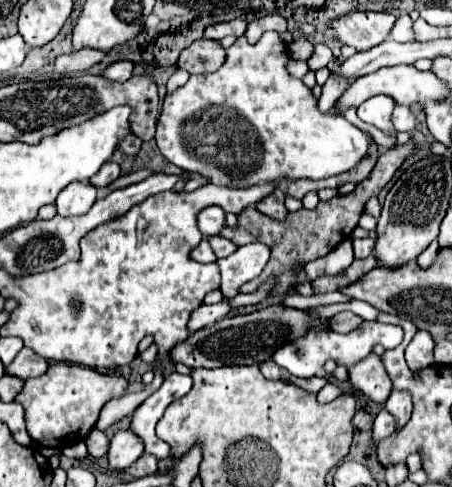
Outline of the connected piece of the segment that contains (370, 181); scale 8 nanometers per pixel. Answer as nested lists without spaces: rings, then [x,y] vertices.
[[[410,140],[410,142],[406,142],[404,146],[394,146],[394,148],[386,150],[384,154],[380,154],[378,164],[376,164],[376,168],[372,170],[372,174],[370,174],[366,180],[362,180],[352,194],[334,196],[334,198],[328,200],[328,202],[320,202],[316,210],[306,210],[306,208],[302,208],[302,210],[298,210],[298,212],[288,212],[288,216],[286,216],[282,222],[264,216],[264,214],[258,212],[256,208],[246,208],[244,212],[240,212],[240,214],[238,214],[238,226],[236,226],[234,230],[228,228],[228,226],[224,226],[222,232],[220,232],[220,236],[228,238],[228,240],[234,238],[236,244],[264,242],[264,244],[270,246],[270,250],[272,250],[272,256],[270,256],[270,260],[268,260],[268,264],[266,264],[264,272],[262,272],[256,280],[244,284],[244,286],[240,288],[240,292],[242,292],[242,294],[250,294],[250,292],[254,292],[268,276],[278,274],[278,284],[274,286],[272,294],[274,294],[274,296],[284,296],[284,294],[288,292],[288,288],[292,288],[292,286],[296,284],[296,274],[292,274],[290,268],[292,268],[296,262],[306,264],[306,262],[310,262],[310,260],[316,260],[316,258],[320,258],[320,256],[326,256],[332,248],[336,248],[342,240],[346,240],[346,238],[352,234],[352,230],[358,226],[358,220],[360,220],[360,216],[362,216],[362,212],[364,212],[366,202],[368,202],[372,196],[378,196],[378,192],[390,182],[390,178],[394,176],[394,172],[396,172],[396,170],[400,168],[400,164],[408,158],[408,154],[412,154],[412,150],[414,150],[416,146],[418,146],[418,144],[416,144],[414,140]]]

